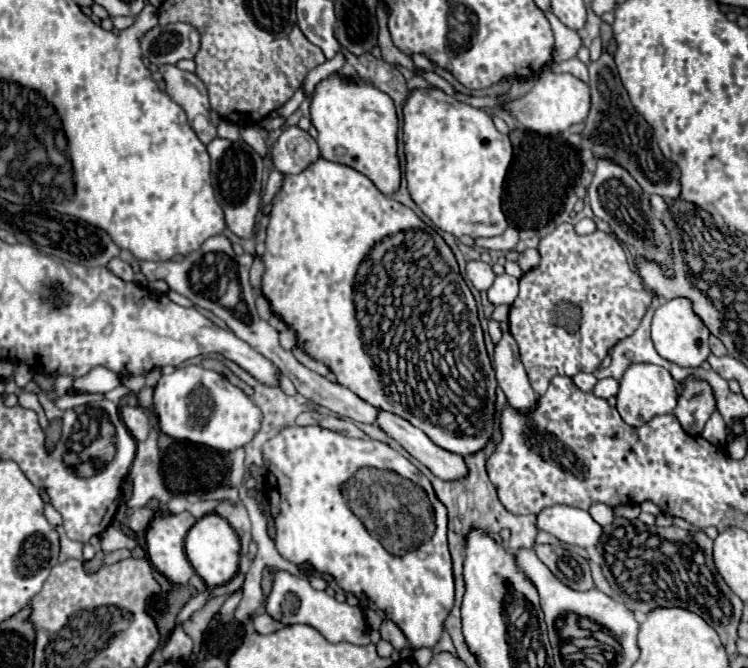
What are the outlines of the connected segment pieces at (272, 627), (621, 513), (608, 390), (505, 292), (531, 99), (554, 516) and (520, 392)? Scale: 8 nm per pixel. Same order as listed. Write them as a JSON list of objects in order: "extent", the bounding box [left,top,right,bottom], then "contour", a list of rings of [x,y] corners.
[{"extent":[254,613,286,635],"contour":[[[262,613],[262,615],[254,617],[254,629],[256,629],[258,633],[264,633],[264,635],[266,635],[266,633],[274,633],[274,631],[284,629],[284,627],[286,627],[284,623],[272,619],[268,613]]]},{"extent":[614,503,640,521],"contour":[[[628,503],[628,505],[620,505],[620,507],[614,509],[614,515],[616,515],[616,517],[628,519],[628,521],[630,521],[630,519],[636,519],[638,513],[640,513],[640,507],[638,507],[636,503],[632,503],[632,505],[630,505],[630,503]]]},{"extent":[594,379,618,399],"contour":[[[600,379],[596,385],[594,385],[594,395],[596,397],[602,397],[602,399],[610,399],[614,397],[618,391],[618,381],[616,379]]]},{"extent":[486,273,518,305],"contour":[[[502,273],[494,279],[492,287],[486,293],[492,305],[512,305],[518,295],[518,279]]]},{"extent":[508,71,590,135],"contour":[[[542,71],[534,89],[518,101],[512,101],[508,109],[514,113],[518,123],[530,131],[542,135],[554,135],[566,131],[570,125],[582,123],[590,111],[590,89],[584,81],[574,77],[572,73],[550,73]]]},{"extent":[538,505,602,549],"contour":[[[568,505],[548,507],[538,515],[538,529],[552,533],[562,543],[582,549],[596,547],[602,537],[602,527],[590,517],[588,511]]]},{"extent":[492,333,538,413],"contour":[[[502,333],[502,339],[494,345],[492,365],[496,371],[498,385],[506,393],[508,403],[520,413],[528,413],[536,405],[538,395],[532,391],[532,385],[520,361],[516,341],[510,333]]]}]

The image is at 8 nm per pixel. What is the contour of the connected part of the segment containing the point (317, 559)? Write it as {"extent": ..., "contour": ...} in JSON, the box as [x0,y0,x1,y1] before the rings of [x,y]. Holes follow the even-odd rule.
{"extent":[264,427,454,649],"contour":[[[286,427],[280,431],[278,437],[270,439],[264,445],[264,459],[268,461],[268,501],[270,501],[270,513],[276,523],[276,549],[282,557],[296,565],[308,565],[316,569],[318,573],[330,575],[338,587],[342,587],[346,593],[366,593],[368,599],[372,599],[378,609],[386,613],[388,619],[392,619],[400,631],[406,635],[408,643],[412,649],[428,647],[432,649],[444,631],[444,621],[448,613],[454,607],[454,579],[452,579],[452,559],[448,553],[448,541],[446,541],[446,525],[448,525],[448,515],[446,507],[436,499],[436,493],[432,491],[430,481],[422,475],[420,471],[398,451],[394,451],[390,445],[374,439],[354,439],[346,437],[340,433],[334,433],[330,429],[322,427]],[[362,467],[376,467],[376,469],[386,469],[394,471],[404,479],[410,479],[412,483],[420,485],[436,515],[436,531],[424,547],[410,551],[408,555],[396,557],[388,555],[384,547],[380,547],[380,541],[372,535],[368,535],[366,527],[360,523],[360,519],[350,511],[344,495],[342,495],[342,485]]]}

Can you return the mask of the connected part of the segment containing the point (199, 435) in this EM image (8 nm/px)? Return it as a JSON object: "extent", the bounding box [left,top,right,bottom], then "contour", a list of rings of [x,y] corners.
{"extent":[154,365,262,451],"contour":[[[186,365],[172,375],[162,375],[154,389],[154,411],[162,433],[216,451],[236,451],[246,445],[262,425],[260,407],[252,403],[242,389],[234,387],[224,375],[200,365]]]}

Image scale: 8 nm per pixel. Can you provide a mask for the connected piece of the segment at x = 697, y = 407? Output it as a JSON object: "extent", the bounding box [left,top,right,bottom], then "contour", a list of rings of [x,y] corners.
{"extent":[674,375,716,435],"contour":[[[690,375],[678,385],[678,403],[674,415],[688,435],[700,435],[704,423],[714,411],[716,399],[708,381]]]}

